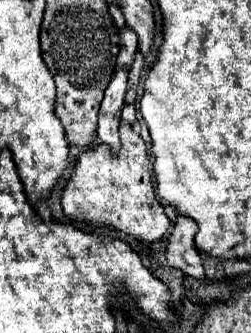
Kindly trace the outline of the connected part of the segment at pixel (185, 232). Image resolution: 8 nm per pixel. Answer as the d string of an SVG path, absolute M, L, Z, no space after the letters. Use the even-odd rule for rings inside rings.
M176 216L176 224L168 240L166 260L172 268L182 270L186 276L202 280L204 268L202 268L200 254L194 246L194 236L196 236L196 222L184 216Z

